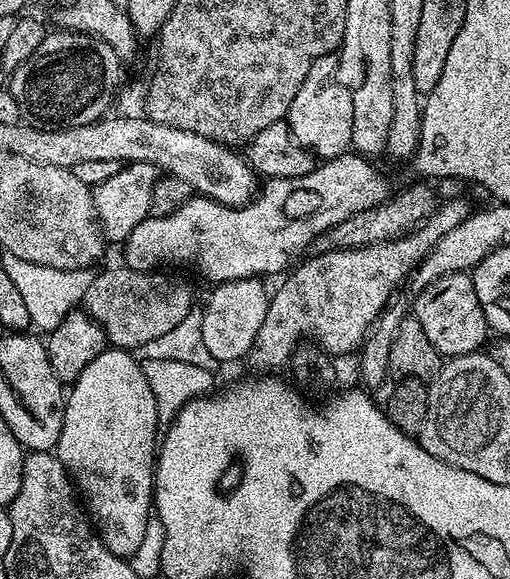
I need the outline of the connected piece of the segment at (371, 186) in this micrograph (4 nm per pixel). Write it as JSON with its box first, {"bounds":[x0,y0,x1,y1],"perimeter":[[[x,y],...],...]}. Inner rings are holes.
{"bounds":[121,150,393,282],"perimeter":[[[348,150],[342,156],[322,161],[304,176],[268,179],[264,183],[267,185],[258,189],[251,203],[244,204],[242,208],[230,208],[207,196],[192,195],[177,210],[164,216],[148,215],[147,219],[133,226],[133,234],[129,234],[129,238],[121,245],[122,263],[138,272],[153,272],[162,269],[162,264],[184,264],[185,267],[200,272],[210,282],[268,278],[267,276],[275,276],[278,272],[286,273],[310,249],[311,240],[317,238],[322,231],[345,222],[353,214],[361,214],[361,210],[369,210],[385,203],[392,195],[393,187],[391,188],[390,182],[379,180],[371,164],[374,163]]]}

